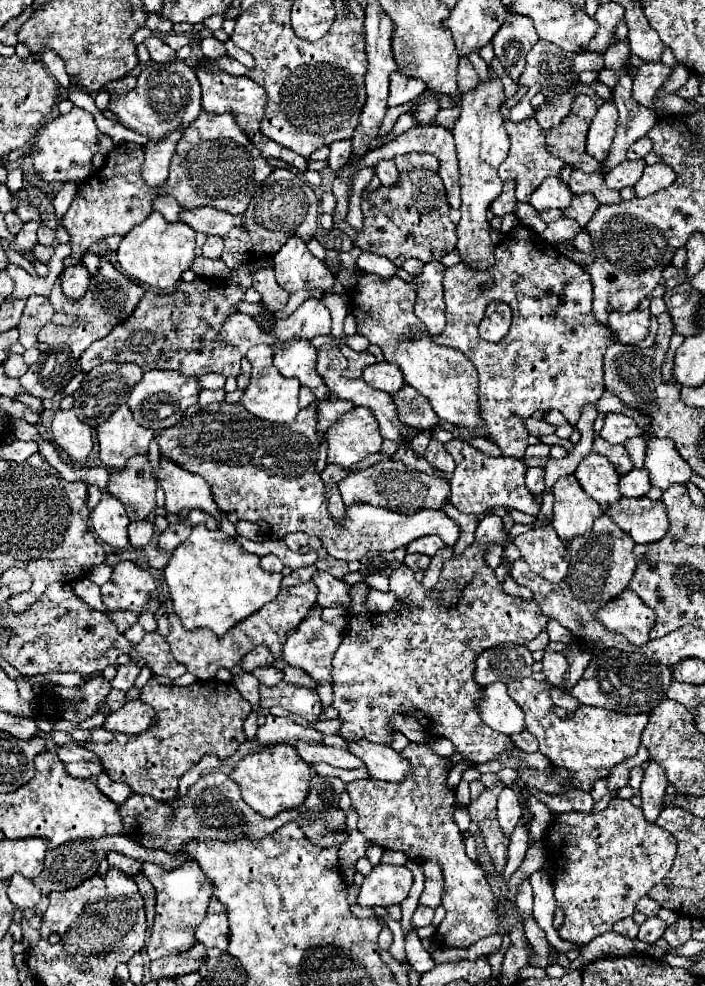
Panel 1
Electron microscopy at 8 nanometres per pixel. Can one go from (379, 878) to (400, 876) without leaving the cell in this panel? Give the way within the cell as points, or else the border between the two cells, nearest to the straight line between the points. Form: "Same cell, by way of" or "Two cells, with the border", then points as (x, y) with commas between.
Same cell, by way of (389, 877)

